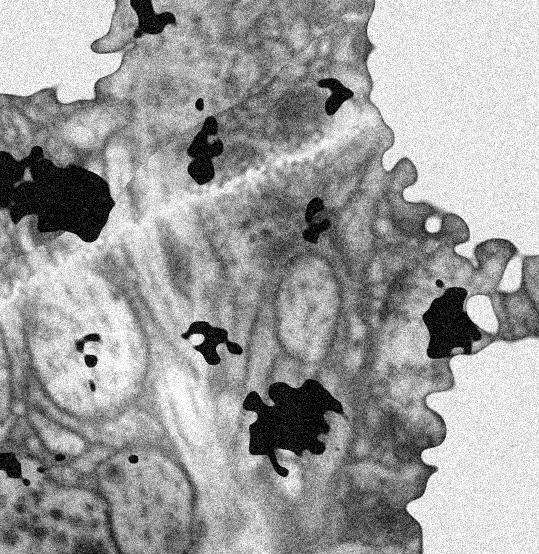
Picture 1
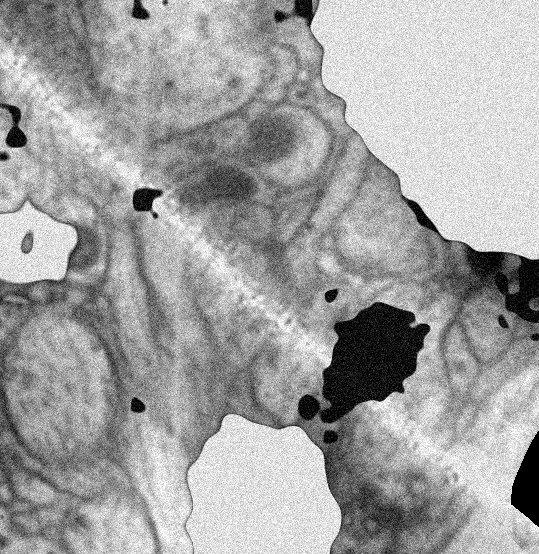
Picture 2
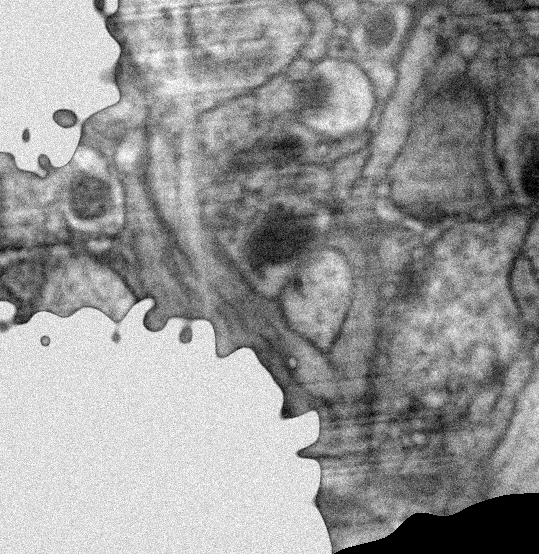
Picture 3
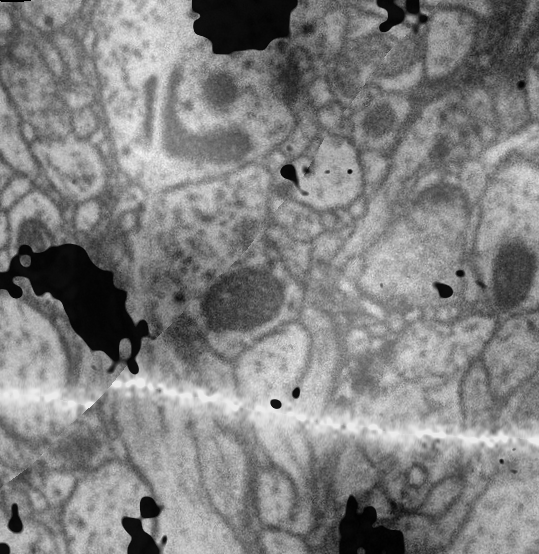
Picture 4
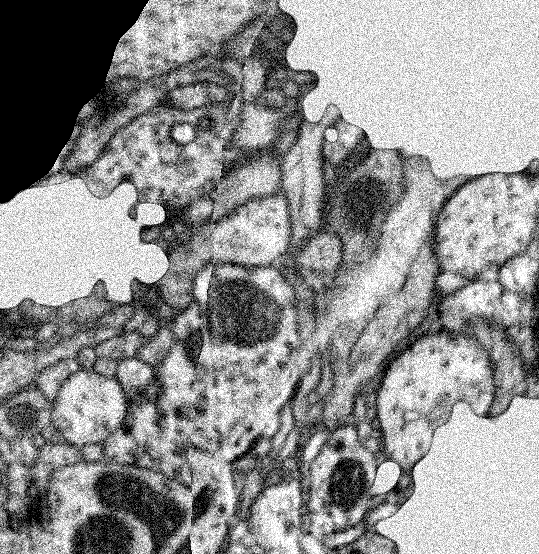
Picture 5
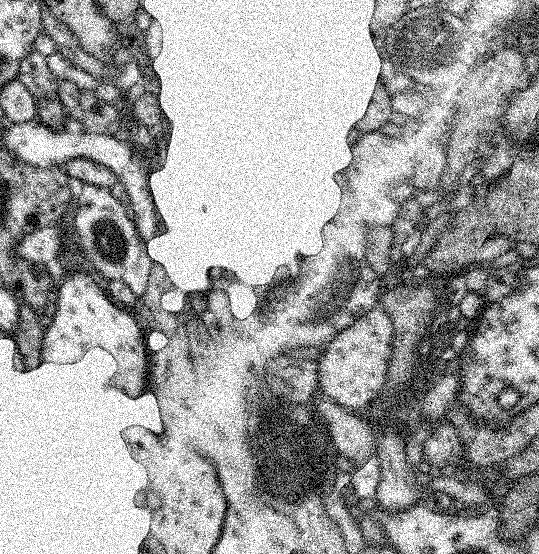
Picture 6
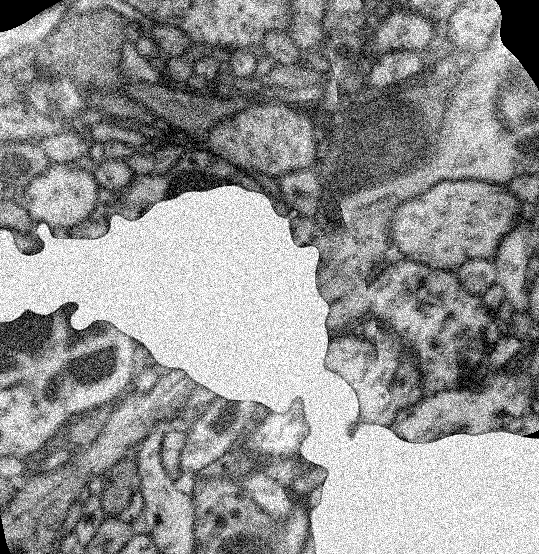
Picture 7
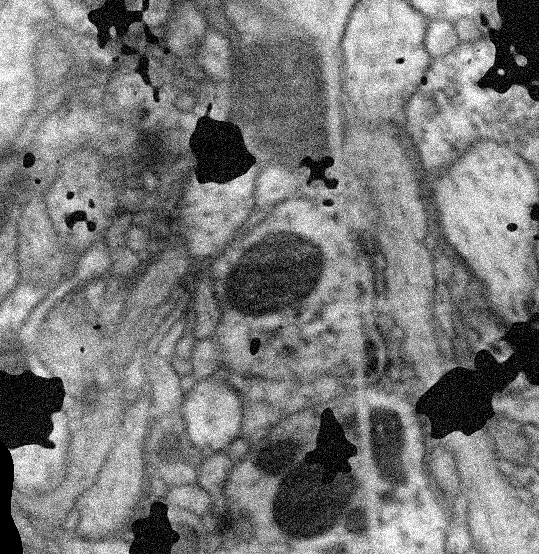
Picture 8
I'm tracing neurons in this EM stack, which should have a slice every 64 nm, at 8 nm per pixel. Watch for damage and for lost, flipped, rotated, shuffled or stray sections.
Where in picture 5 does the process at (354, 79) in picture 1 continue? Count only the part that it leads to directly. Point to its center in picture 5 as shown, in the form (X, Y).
(47, 380)

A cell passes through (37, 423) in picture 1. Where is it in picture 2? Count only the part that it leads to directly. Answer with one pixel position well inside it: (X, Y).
(36, 490)

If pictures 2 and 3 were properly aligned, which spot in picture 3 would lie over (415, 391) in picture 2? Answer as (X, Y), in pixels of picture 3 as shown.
(490, 326)

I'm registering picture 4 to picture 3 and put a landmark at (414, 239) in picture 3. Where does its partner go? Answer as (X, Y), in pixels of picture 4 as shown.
(376, 327)

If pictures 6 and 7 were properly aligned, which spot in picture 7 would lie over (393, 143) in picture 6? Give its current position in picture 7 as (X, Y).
(33, 191)

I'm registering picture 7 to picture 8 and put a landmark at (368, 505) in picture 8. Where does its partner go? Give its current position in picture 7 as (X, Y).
(19, 371)

